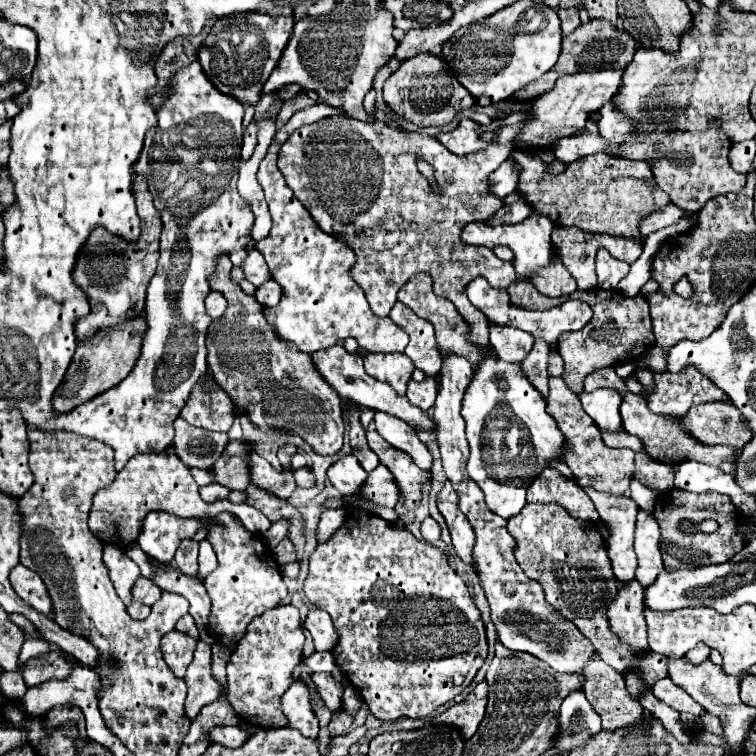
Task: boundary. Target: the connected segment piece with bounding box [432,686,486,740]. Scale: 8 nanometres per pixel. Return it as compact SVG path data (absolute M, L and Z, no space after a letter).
M474 686L474 692L470 692L460 704L454 704L452 708L438 714L432 722L456 724L456 728L464 732L464 740L468 740L476 732L480 720L484 718L484 710L486 710L486 694L476 694Z

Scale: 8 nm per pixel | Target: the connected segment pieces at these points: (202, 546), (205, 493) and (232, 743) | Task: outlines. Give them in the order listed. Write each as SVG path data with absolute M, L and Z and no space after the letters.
M206 539L199 543L198 565L198 577L202 580L218 566L217 556Z
M208 484L208 486L202 486L200 488L200 496L204 502L216 502L216 500L222 500L222 498L228 498L230 490L220 486L220 484Z
M212 726L208 730L208 738L210 738L210 744L238 748L240 744L244 744L244 740L248 740L248 734L244 730L240 730L238 726Z

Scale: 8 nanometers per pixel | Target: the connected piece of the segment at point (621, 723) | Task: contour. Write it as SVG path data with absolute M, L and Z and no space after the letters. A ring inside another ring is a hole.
M592 658L584 666L582 674L586 678L584 694L600 714L604 730L618 730L640 720L644 710L636 704L636 700L632 700L632 696L628 696L624 678L614 668L608 668L602 660Z

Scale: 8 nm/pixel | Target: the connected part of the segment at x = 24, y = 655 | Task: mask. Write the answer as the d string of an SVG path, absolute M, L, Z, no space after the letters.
M28 640L28 642L24 642L24 646L22 646L20 658L22 658L22 662L24 662L24 660L30 660L32 656L38 656L38 654L42 654L42 652L48 652L48 646L46 646L44 642Z

